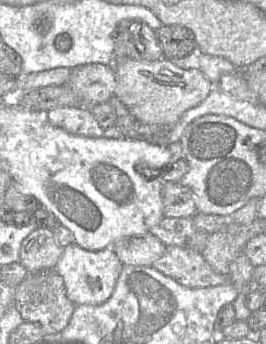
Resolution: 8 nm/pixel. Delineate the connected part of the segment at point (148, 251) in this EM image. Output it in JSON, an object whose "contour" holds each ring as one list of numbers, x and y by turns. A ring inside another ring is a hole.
{"contour":[[153,235,123,238,111,246,123,265,152,267,166,247]]}

